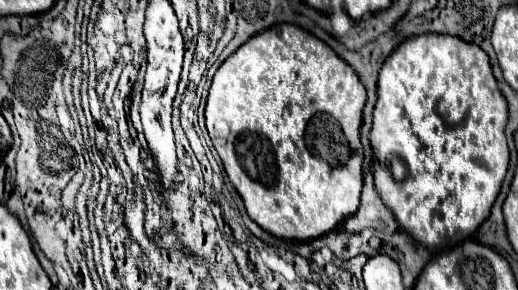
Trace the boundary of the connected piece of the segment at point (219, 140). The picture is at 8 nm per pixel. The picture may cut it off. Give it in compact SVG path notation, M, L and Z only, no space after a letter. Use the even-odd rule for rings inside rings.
M277 24L253 36L219 66L205 106L207 130L231 184L243 198L249 218L265 232L285 240L307 242L333 232L357 212L363 188L361 122L365 98L365 86L353 68L325 42L295 24ZM319 112L327 112L335 120L317 118ZM309 124L319 124L323 130L309 132ZM311 134L323 134L321 140L315 138L321 148L315 148Z

